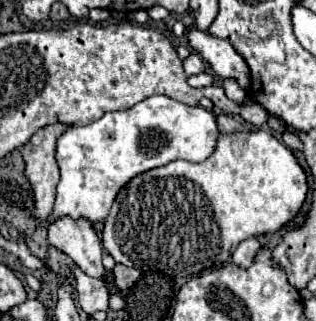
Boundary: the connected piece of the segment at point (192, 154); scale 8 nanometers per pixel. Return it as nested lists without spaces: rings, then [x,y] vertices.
[[[165,95],[147,97],[145,101],[125,111],[105,113],[99,121],[85,127],[67,127],[67,133],[63,133],[57,141],[57,163],[61,169],[61,181],[57,185],[57,199],[55,199],[55,209],[51,213],[51,221],[57,221],[61,217],[69,217],[75,221],[87,219],[93,225],[103,221],[115,201],[115,195],[127,181],[131,181],[135,175],[143,171],[167,165],[173,159],[185,159],[193,163],[207,159],[215,149],[217,135],[219,131],[217,131],[215,115],[211,111],[203,107],[183,105]]]

